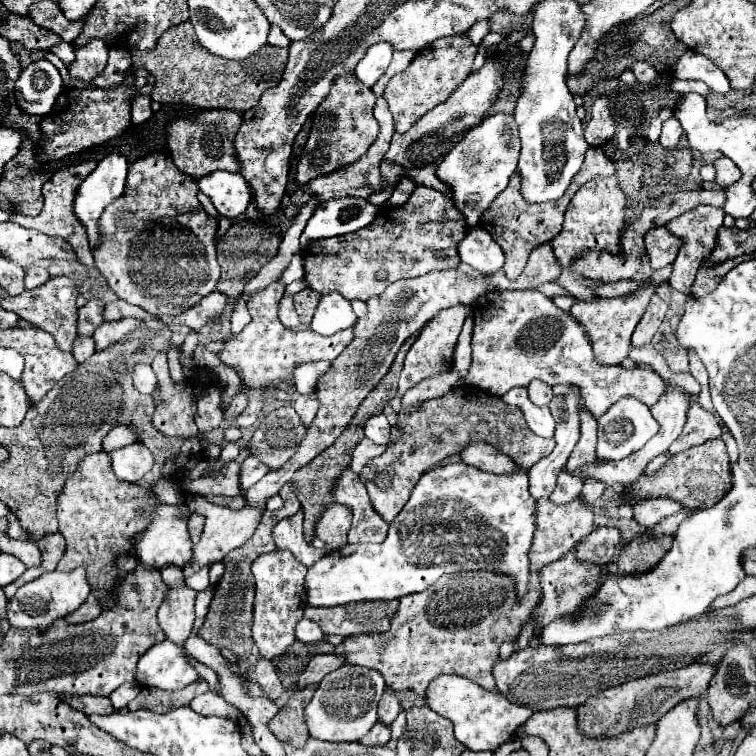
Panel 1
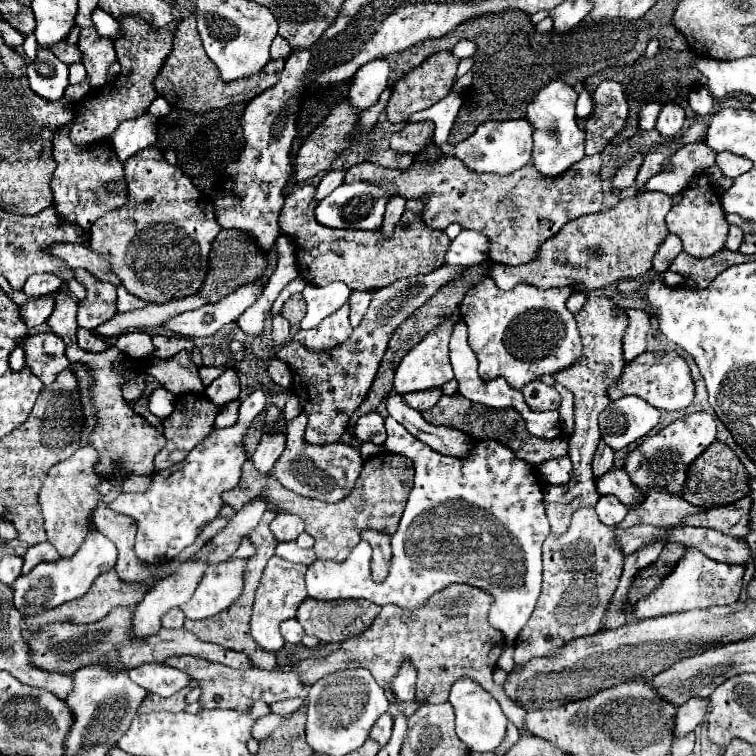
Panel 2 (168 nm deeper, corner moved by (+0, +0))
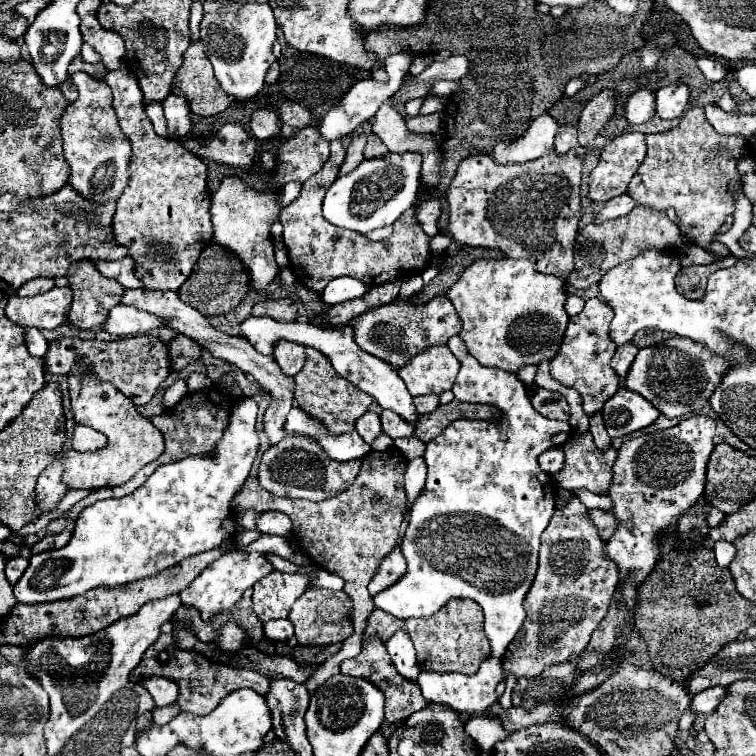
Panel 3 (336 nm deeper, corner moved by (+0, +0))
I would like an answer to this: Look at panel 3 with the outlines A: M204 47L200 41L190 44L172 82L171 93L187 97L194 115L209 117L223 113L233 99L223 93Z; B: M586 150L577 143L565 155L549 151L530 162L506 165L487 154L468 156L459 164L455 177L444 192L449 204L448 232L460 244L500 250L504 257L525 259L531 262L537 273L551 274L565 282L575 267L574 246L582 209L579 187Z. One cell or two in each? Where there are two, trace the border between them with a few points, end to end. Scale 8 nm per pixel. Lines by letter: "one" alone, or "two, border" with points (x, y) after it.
A: one
B: one

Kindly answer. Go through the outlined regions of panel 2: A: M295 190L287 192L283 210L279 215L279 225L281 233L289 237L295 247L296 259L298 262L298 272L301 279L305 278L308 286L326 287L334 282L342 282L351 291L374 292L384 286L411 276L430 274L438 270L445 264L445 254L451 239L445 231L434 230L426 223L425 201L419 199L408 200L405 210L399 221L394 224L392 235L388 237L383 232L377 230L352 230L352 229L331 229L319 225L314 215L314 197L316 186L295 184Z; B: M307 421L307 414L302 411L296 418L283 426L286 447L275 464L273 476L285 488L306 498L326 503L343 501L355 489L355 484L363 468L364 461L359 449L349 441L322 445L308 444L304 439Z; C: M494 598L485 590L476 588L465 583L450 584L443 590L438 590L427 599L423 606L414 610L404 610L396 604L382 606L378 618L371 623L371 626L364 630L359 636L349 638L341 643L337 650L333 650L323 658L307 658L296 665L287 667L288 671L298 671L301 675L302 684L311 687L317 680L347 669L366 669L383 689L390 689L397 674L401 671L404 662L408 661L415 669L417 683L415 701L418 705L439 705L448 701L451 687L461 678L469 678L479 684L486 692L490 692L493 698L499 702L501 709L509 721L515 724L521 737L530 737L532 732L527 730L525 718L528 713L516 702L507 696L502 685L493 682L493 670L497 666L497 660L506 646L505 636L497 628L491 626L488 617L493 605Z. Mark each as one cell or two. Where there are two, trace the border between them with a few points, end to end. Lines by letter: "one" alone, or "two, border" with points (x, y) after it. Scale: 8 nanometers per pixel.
A: one
B: one
C: one

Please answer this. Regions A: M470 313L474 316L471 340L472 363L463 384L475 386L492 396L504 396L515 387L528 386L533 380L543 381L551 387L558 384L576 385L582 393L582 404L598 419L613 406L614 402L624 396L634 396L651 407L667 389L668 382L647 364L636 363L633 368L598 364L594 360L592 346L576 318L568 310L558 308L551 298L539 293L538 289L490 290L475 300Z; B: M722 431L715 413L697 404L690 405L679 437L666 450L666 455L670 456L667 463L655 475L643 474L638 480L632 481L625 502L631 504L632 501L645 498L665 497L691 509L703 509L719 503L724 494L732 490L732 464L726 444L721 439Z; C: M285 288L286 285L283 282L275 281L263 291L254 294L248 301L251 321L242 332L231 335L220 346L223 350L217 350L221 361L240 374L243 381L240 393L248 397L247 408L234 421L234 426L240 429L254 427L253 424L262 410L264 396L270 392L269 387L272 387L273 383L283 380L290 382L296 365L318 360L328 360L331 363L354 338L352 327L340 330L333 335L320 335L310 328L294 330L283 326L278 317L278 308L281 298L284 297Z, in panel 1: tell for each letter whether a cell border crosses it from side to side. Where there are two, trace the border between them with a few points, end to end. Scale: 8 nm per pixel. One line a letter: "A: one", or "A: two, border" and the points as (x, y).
A: one
B: two, border (720, 437), (694, 445), (670, 457)
C: one

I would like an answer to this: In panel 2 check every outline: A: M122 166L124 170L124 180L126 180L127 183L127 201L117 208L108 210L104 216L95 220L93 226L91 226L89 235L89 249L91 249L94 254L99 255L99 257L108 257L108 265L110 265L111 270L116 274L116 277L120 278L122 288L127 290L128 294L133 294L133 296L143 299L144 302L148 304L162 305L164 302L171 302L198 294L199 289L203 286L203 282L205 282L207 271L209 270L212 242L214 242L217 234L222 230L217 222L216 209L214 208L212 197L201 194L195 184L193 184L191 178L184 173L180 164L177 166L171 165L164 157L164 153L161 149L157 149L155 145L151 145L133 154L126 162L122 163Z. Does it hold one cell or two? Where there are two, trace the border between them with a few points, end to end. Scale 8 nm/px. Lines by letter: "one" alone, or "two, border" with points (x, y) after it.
A: one

